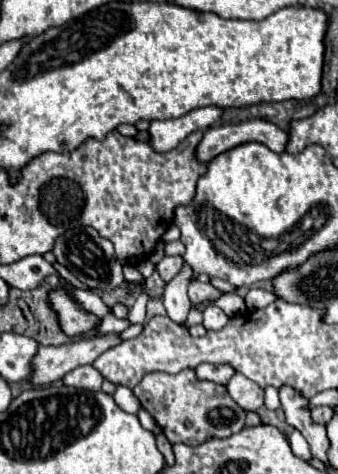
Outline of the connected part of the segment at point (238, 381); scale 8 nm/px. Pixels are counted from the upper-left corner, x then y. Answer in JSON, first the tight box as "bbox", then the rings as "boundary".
{"bbox":[227,373,263,411],"boundary":[[[235,373],[231,377],[227,391],[233,397],[233,401],[237,401],[245,411],[257,411],[263,405],[263,389],[255,381],[243,377],[241,373]]]}

